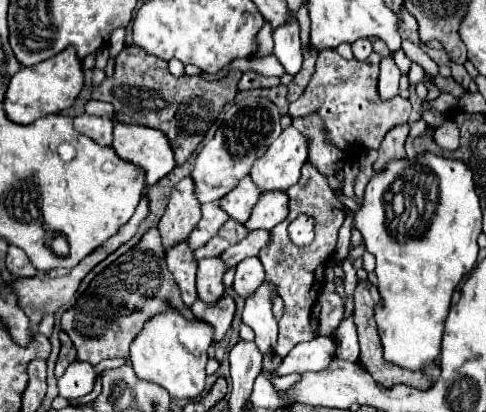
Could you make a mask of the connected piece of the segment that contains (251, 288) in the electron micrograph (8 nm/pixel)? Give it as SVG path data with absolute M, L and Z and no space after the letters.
M248 258L244 262L240 262L240 266L236 266L236 276L234 276L234 292L242 298L252 296L260 282L264 282L264 268L262 262L258 258Z

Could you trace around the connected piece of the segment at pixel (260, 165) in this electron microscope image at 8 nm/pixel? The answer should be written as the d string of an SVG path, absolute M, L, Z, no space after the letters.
M288 126L268 148L268 152L258 158L250 170L250 178L252 182L258 186L260 194L264 192L274 192L274 190L288 190L290 186L294 186L298 180L300 180L300 170L304 166L308 158L308 144L306 144L306 138L292 130L292 126Z

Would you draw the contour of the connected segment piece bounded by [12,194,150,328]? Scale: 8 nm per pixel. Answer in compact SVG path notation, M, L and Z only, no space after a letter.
M144 194L142 200L140 200L140 204L138 204L138 208L136 208L134 218L132 218L126 226L122 226L122 230L116 234L116 238L110 238L108 242L104 242L104 246L102 246L100 250L94 250L88 258L84 258L84 262L80 262L80 266L74 266L74 268L70 270L70 274L58 276L58 278L50 278L50 276L32 276L32 278L18 278L16 282L12 282L12 290L14 290L14 294L18 294L20 308L28 314L30 322L32 322L32 328L38 326L38 322L40 322L40 318L42 318L44 314L54 314L60 306L64 306L66 302L70 302L70 298L72 298L74 292L78 290L78 284L82 282L82 278L84 278L96 264L100 264L106 256L110 256L116 248L120 248L122 244L126 244L126 242L138 232L138 226L140 226L140 222L148 216L148 212L150 212L150 210L148 210L148 196Z

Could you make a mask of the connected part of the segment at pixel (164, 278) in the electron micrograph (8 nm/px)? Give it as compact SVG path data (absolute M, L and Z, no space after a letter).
M152 228L142 236L138 246L120 256L102 274L98 274L96 280L92 280L76 304L62 314L60 328L70 336L76 348L76 360L96 366L106 358L126 358L132 340L140 334L144 324L168 308L192 314L184 302L180 302L180 290L164 262L160 234Z

